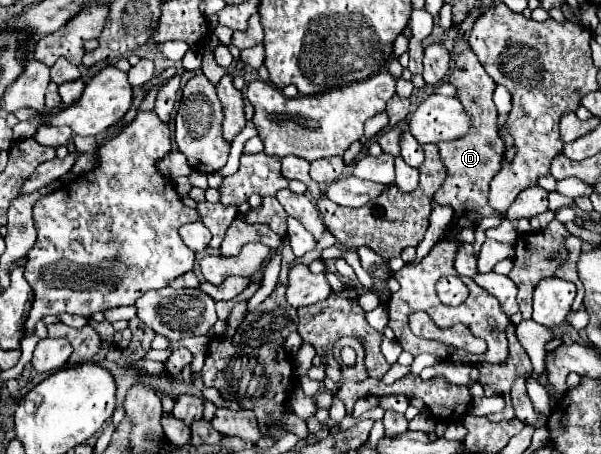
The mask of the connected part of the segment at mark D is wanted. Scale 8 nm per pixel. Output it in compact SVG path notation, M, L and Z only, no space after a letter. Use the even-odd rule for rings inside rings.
M465 49L455 59L455 69L449 75L449 83L457 89L457 99L467 109L467 115L471 117L471 129L455 139L455 141L441 141L439 153L447 167L445 183L439 187L435 201L441 205L451 205L455 211L453 217L453 231L459 231L461 227L475 227L483 217L503 217L503 213L495 213L489 207L487 193L489 193L489 181L499 173L501 161L505 155L505 145L501 137L497 135L497 109L493 103L493 91L495 81L487 75L479 59L471 49Z

